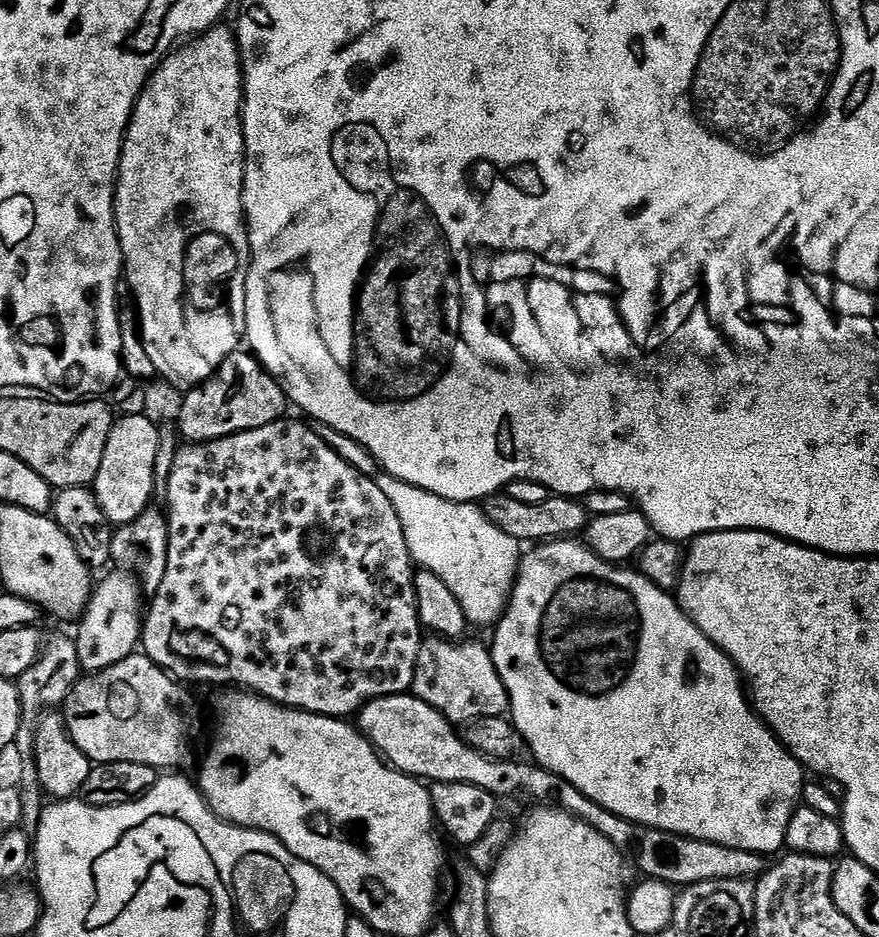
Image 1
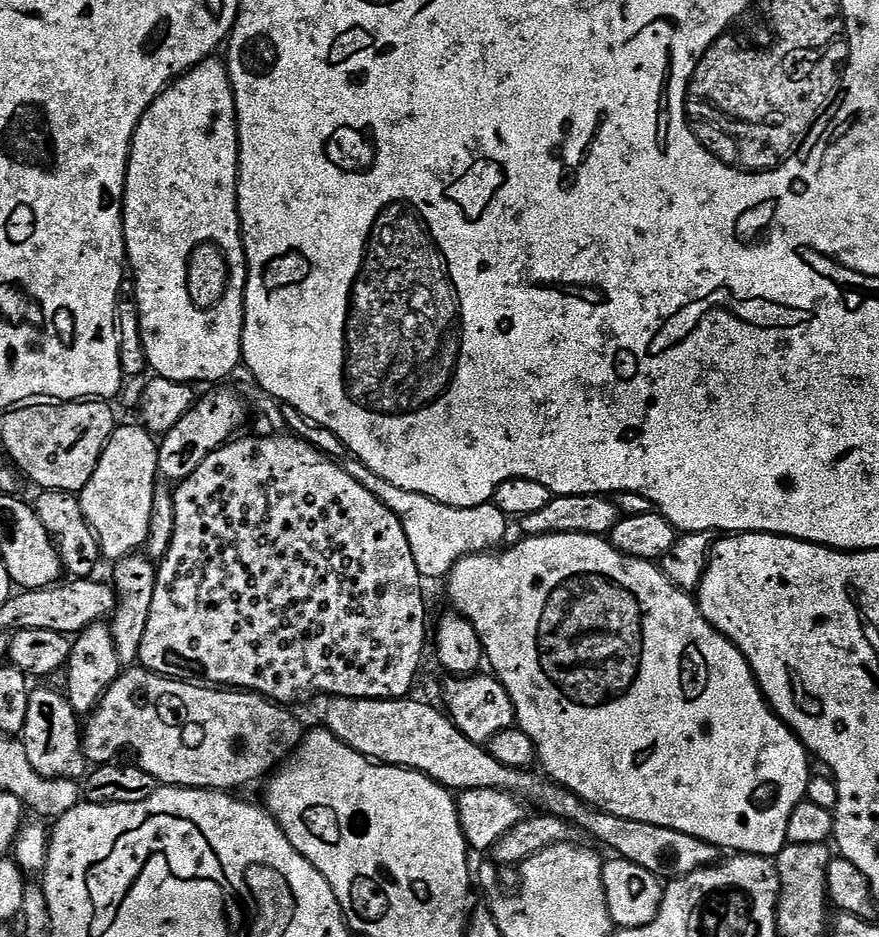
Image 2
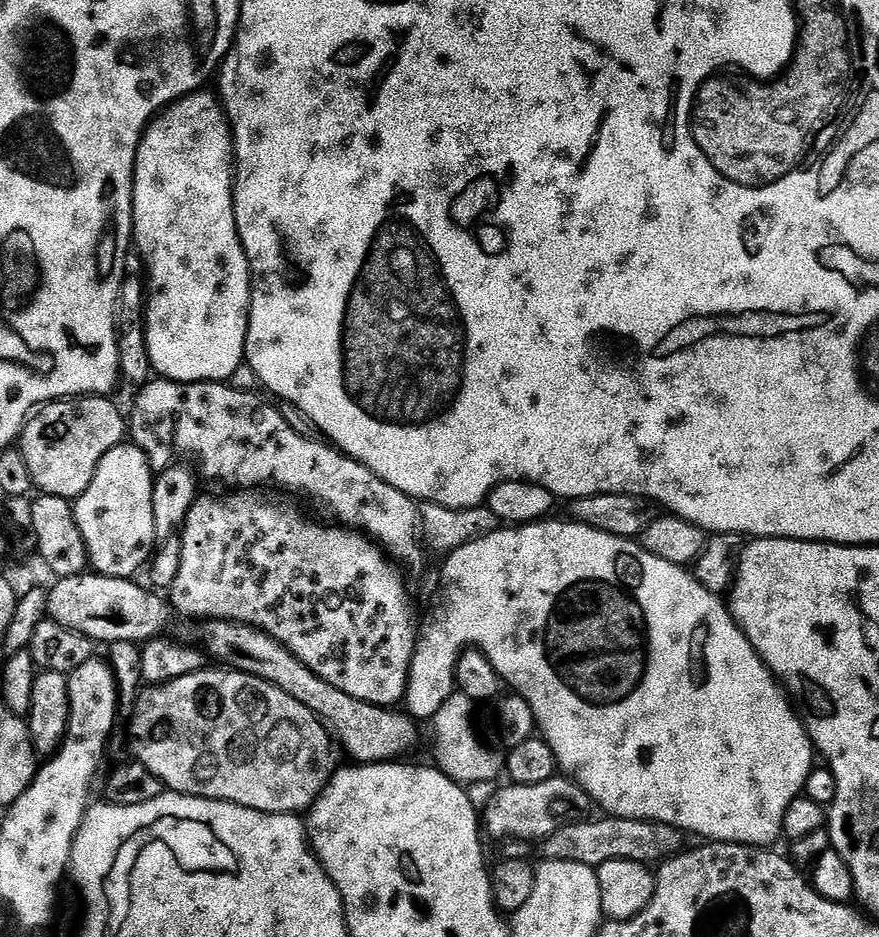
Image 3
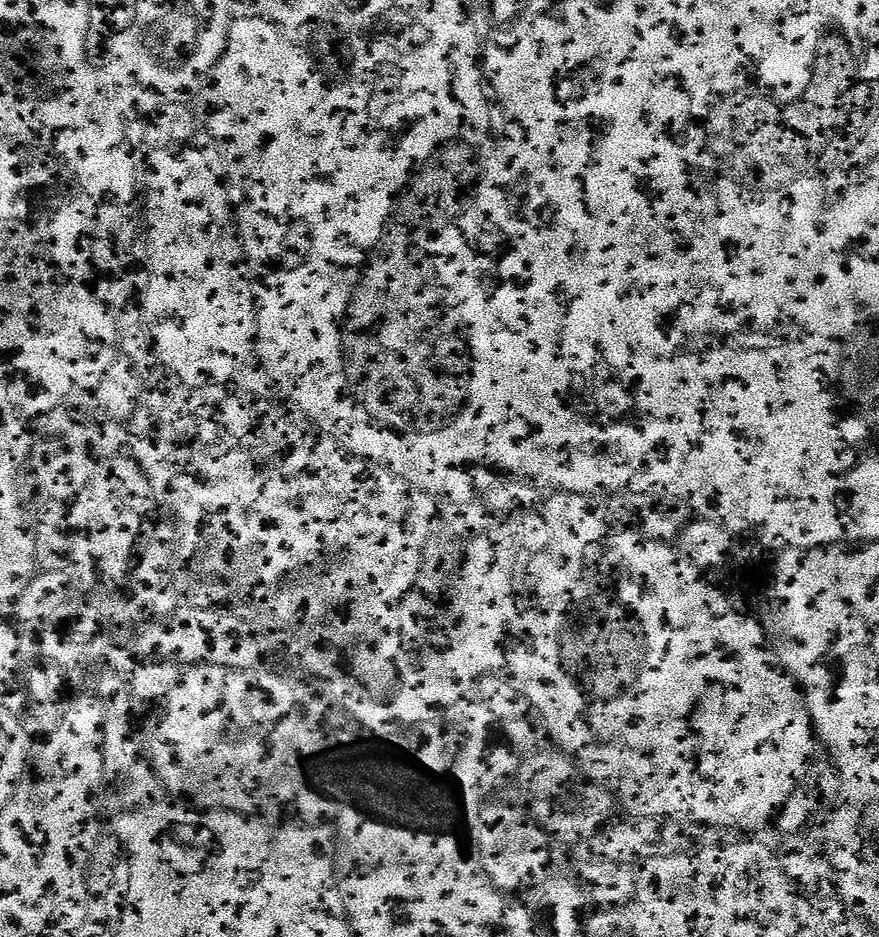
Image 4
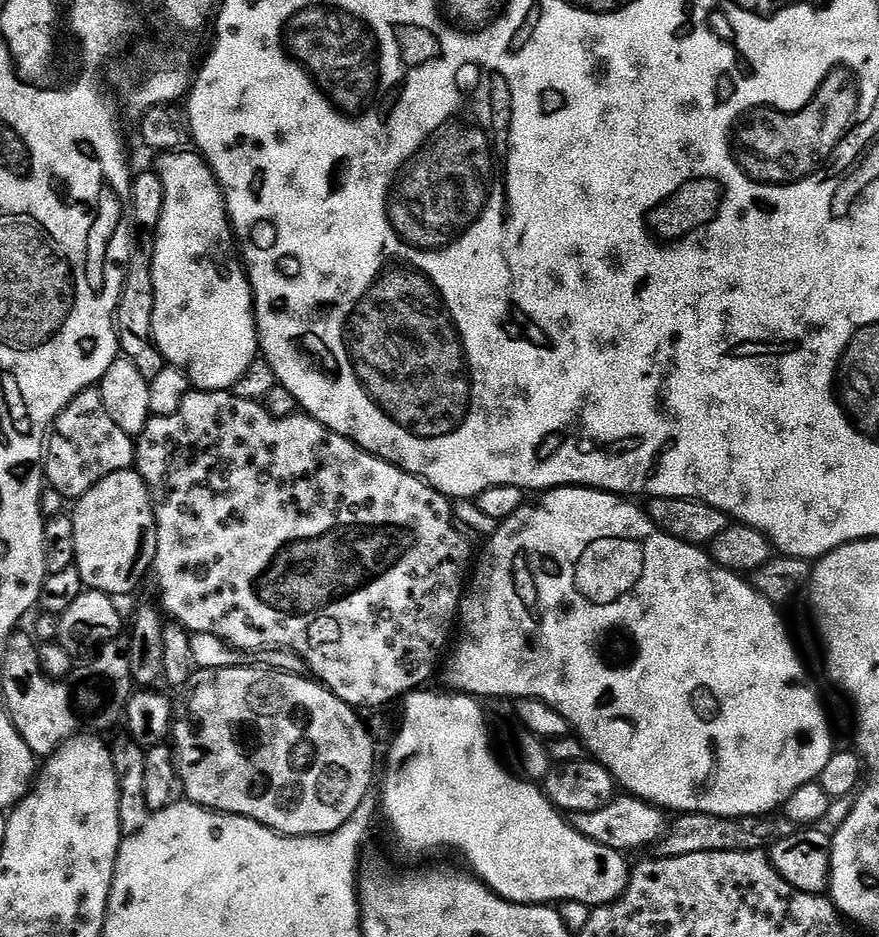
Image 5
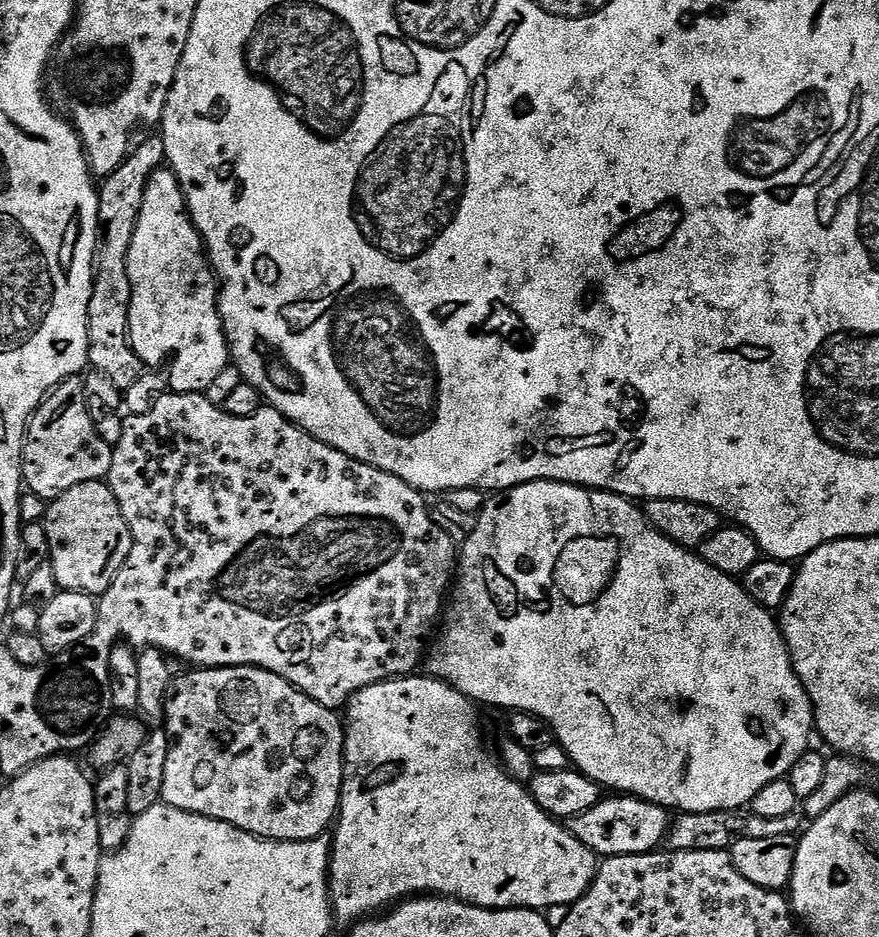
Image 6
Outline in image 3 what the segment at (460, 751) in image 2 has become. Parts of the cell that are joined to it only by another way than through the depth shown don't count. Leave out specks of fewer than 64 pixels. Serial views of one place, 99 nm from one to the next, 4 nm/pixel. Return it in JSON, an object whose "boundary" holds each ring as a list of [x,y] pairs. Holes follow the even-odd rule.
{"boundary":[[[210,620],[203,626],[205,628],[200,632],[201,638],[204,639],[202,648],[209,657],[217,656],[221,665],[268,680],[286,690],[290,698],[298,698],[298,702],[302,702],[306,710],[310,710],[319,720],[324,721],[324,727],[335,737],[339,747],[341,744],[352,755],[353,761],[362,764],[392,762],[403,757],[400,756],[403,752],[411,750],[412,743],[416,740],[418,724],[403,711],[389,710],[379,704],[367,704],[350,698],[350,694],[342,694],[342,690],[318,678],[314,670],[298,662],[298,658],[294,658],[290,650],[286,650],[261,628],[254,628],[250,624],[237,624],[235,620]]]}

